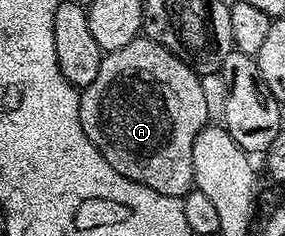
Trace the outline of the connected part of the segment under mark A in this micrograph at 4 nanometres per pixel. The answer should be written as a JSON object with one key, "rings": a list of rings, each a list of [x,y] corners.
{"rings":[[[138,36],[118,50],[110,50],[102,57],[95,80],[80,91],[79,124],[95,148],[123,176],[163,192],[163,196],[184,198],[193,184],[191,148],[195,148],[195,136],[210,121],[211,111],[203,96],[203,84],[197,71],[192,70],[179,56],[175,56],[163,44],[144,36]]]}

